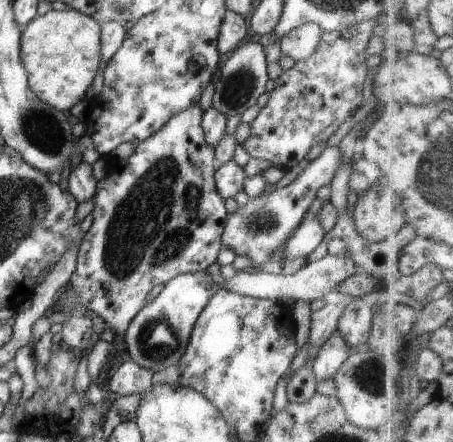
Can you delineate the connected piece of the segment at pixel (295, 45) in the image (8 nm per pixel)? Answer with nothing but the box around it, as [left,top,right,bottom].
[281,23,324,62]

